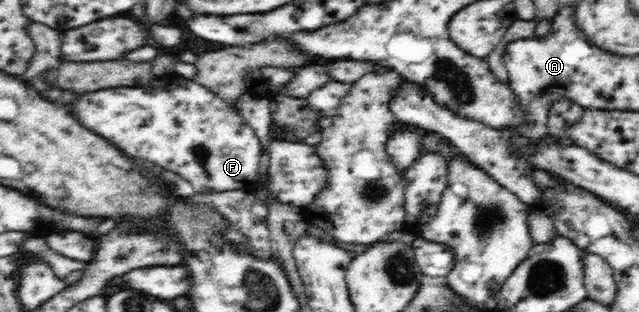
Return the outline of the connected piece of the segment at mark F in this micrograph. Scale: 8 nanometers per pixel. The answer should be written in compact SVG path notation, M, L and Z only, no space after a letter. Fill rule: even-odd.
M184 78L180 85L170 85L162 89L154 86L126 86L100 89L96 93L84 93L74 103L76 117L92 129L94 133L112 141L130 157L140 157L152 161L168 171L174 171L194 185L194 191L225 192L244 189L248 183L257 180L263 149L255 131L245 123L238 110L226 103L217 93L202 87L192 79Z

